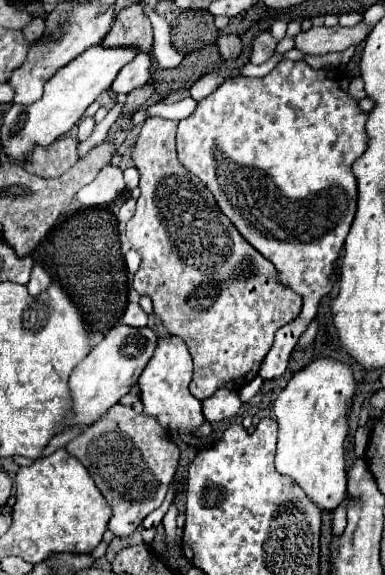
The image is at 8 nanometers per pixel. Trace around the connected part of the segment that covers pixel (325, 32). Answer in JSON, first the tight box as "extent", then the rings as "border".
{"extent":[295,23,367,55],"border":[[[359,23],[353,29],[347,27],[313,27],[311,31],[301,31],[295,37],[295,49],[301,49],[307,55],[327,55],[333,51],[343,51],[349,45],[359,45],[367,37],[365,23]]]}

